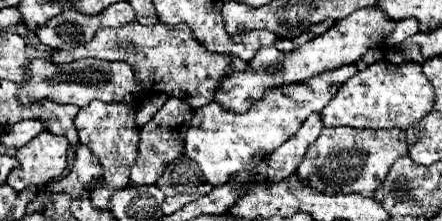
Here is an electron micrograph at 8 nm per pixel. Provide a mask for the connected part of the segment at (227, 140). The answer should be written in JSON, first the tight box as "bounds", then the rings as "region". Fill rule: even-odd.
{"bounds":[184,65,356,185],"region":[[[342,65],[340,69],[322,73],[320,77],[312,77],[312,81],[306,81],[302,85],[304,93],[298,93],[298,83],[268,89],[268,93],[244,115],[228,113],[216,103],[204,105],[194,111],[194,117],[188,125],[184,153],[200,165],[210,185],[224,185],[252,157],[258,159],[262,155],[270,155],[276,147],[288,141],[288,137],[292,137],[300,129],[306,117],[314,111],[320,113],[356,71],[356,65]]]}

